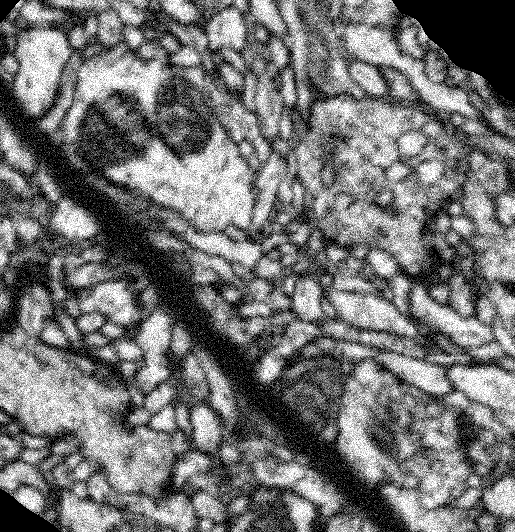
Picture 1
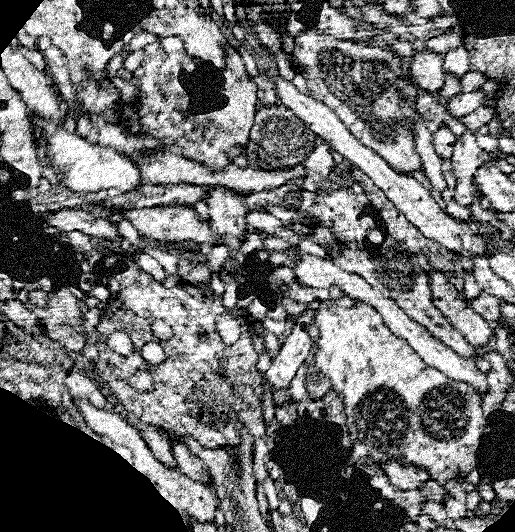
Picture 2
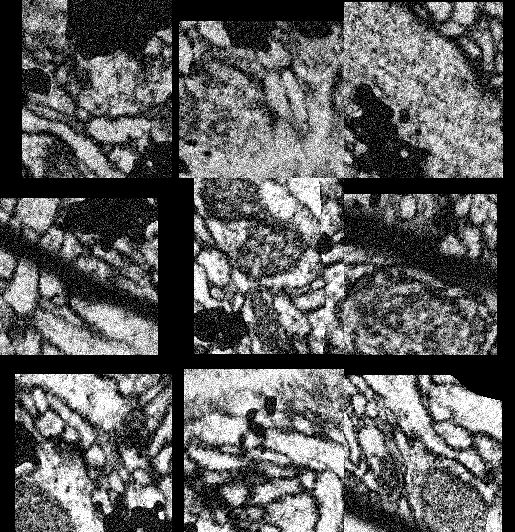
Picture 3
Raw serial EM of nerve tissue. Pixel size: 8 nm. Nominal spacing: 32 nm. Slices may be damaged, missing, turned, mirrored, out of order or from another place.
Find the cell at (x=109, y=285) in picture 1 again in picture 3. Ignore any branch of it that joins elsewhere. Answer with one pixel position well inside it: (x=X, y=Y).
(x=299, y=513)

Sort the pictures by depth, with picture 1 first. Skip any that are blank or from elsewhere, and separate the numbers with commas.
1, 2, 3

